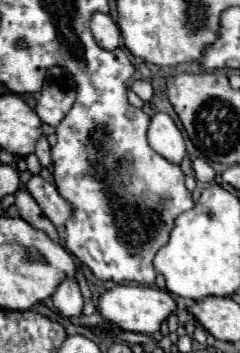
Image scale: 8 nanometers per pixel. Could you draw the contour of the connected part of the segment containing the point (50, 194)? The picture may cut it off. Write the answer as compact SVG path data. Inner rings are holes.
M35 175L29 179L27 183L27 191L33 195L33 199L39 203L43 215L57 227L57 229L63 229L65 227L65 221L71 217L73 213L73 207L71 203L67 203L57 187L51 183L51 181L45 181L43 177Z

